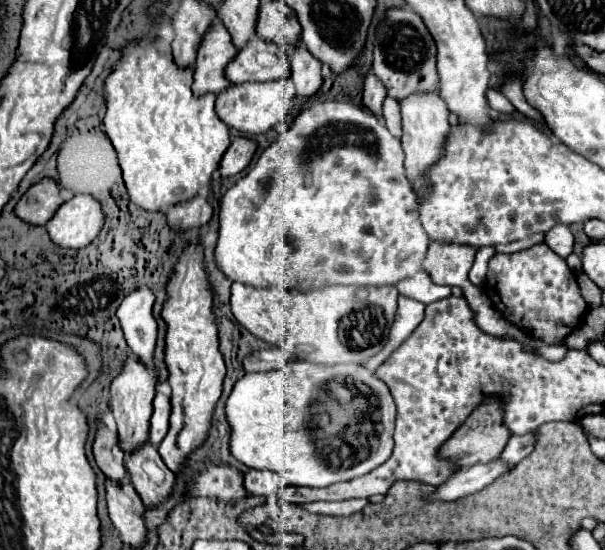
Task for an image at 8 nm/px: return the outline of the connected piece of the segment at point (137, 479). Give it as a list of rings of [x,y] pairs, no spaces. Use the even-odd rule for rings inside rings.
[[[148,441],[140,449],[128,453],[126,469],[144,505],[152,507],[168,497],[174,483],[174,473],[162,461],[158,449]]]

